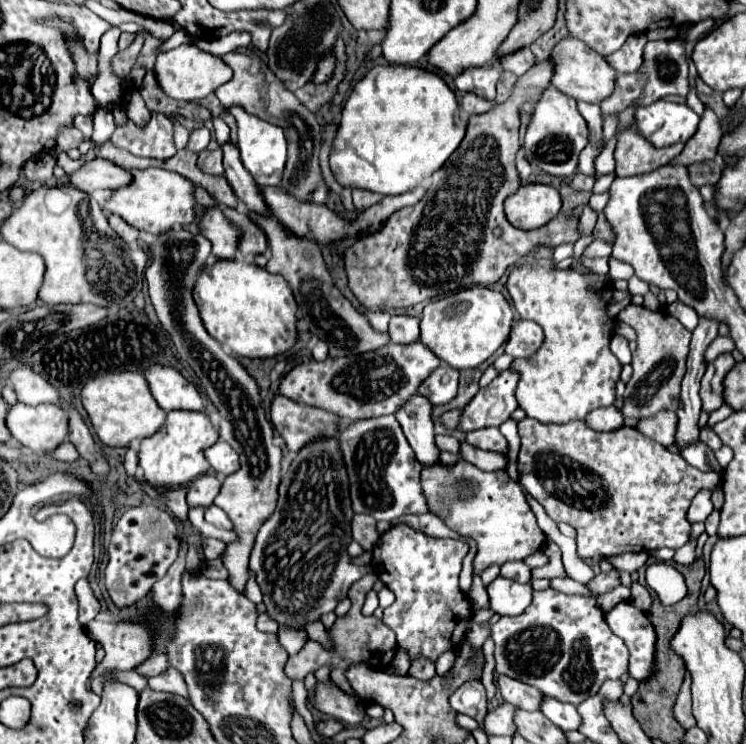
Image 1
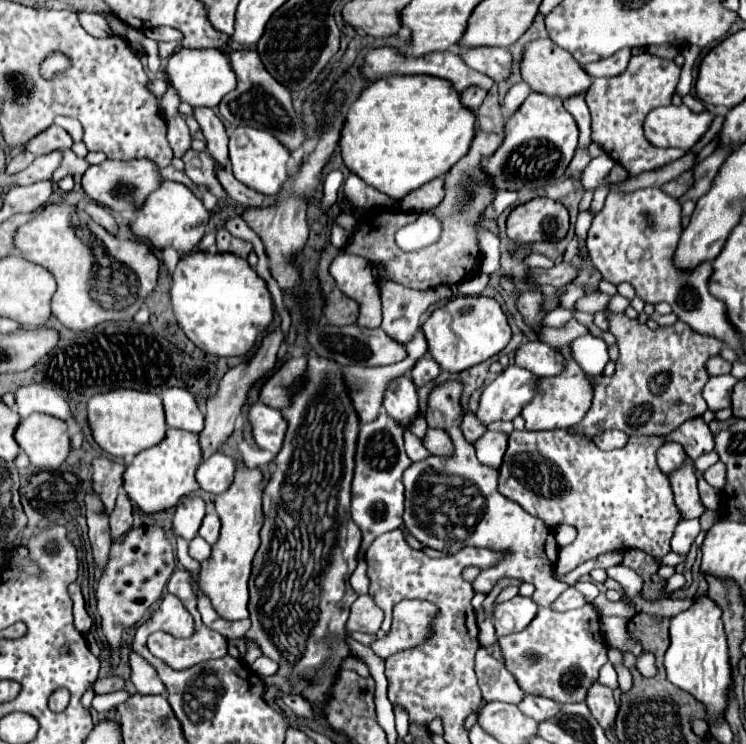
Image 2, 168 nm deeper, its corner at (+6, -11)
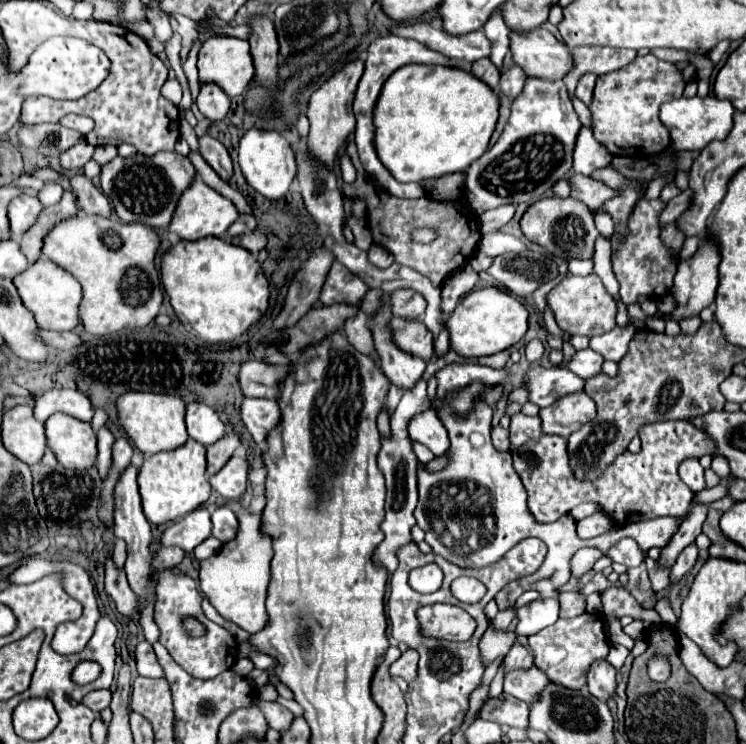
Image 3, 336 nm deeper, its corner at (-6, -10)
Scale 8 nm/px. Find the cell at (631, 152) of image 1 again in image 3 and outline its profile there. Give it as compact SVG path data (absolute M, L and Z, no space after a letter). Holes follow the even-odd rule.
M638 56L626 68L616 72L608 72L598 76L594 88L594 102L590 106L592 112L592 132L594 138L608 148L612 156L624 158L652 158L666 152L672 144L666 126L660 122L658 110L664 102L680 98L684 92L686 80L670 62L658 60L656 56Z

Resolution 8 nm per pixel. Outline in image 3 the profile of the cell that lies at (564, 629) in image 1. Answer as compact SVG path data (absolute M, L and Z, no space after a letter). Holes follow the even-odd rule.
M586 612L576 618L560 618L556 624L528 636L528 648L534 654L534 666L542 670L550 682L570 690L582 690L586 686L586 674L590 666L596 660L604 660L610 652L604 620L598 612Z

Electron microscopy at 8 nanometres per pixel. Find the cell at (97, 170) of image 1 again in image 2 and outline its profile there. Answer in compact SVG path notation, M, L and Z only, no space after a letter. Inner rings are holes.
M106 159L100 165L92 165L84 173L82 187L92 199L110 207L118 215L130 213L130 219L132 219L136 215L136 211L144 205L148 195L152 191L156 191L156 187L160 187L162 181L164 179L160 175L160 169L156 169L156 163L152 163L150 159L132 159L132 161L110 161L110 159ZM114 189L116 189L116 195L114 195Z

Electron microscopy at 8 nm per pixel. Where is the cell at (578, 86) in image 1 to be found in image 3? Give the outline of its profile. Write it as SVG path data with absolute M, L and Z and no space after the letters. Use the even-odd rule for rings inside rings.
M536 28L528 34L510 34L510 50L514 62L532 78L562 80L572 68L574 58L564 42L556 40L546 28Z

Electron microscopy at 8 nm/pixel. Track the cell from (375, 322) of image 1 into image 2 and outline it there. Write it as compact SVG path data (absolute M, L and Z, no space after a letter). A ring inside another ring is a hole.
M338 253L330 265L330 275L334 277L338 289L344 295L360 303L360 315L356 323L360 327L370 327L370 329L380 327L382 323L380 293L368 261L360 255Z

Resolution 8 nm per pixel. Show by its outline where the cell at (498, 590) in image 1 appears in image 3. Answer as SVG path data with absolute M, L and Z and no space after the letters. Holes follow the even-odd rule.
M538 598L526 606L520 606L516 610L518 624L516 624L516 634L520 636L530 636L540 632L546 626L552 626L558 620L558 600L550 598Z

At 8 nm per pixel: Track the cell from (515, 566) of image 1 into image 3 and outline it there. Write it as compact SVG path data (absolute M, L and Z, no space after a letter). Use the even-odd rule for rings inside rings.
M508 606L508 608L504 608L504 610L498 610L498 614L496 614L492 626L502 630L502 628L508 628L512 620L514 620L514 606Z

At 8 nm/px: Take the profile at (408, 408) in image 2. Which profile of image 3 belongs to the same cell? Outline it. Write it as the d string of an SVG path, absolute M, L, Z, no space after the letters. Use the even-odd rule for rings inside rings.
M386 296L384 310L380 310L380 314L376 314L376 318L370 320L370 330L374 334L374 346L380 354L380 366L384 374L396 388L406 392L406 390L412 390L416 382L422 378L426 362L422 358L404 354L402 350L394 346L390 338L390 330L388 330L390 318L392 314L388 310L388 296Z

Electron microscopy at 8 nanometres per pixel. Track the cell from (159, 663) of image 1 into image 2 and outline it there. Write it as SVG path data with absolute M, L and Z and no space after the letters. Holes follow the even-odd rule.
M110 675L110 677L104 677L104 679L98 679L94 683L94 695L102 695L102 693L112 693L112 691L118 691L118 689L130 689L130 683L124 683L118 675Z

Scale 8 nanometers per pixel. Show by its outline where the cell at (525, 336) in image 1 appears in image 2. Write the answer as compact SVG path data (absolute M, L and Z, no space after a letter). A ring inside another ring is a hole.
M530 341L522 345L520 351L516 353L516 365L526 367L540 377L552 377L564 371L564 355L550 345L544 345L540 341Z

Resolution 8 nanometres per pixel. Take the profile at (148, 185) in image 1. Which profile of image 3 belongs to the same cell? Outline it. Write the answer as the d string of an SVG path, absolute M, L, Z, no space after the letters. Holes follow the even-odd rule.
M196 178L180 196L172 222L168 224L168 232L178 234L182 240L200 240L206 236L222 236L226 232L226 228L236 222L238 218L238 210L236 206L224 198L222 194L218 194L216 190L212 190L208 184L204 184L202 178Z

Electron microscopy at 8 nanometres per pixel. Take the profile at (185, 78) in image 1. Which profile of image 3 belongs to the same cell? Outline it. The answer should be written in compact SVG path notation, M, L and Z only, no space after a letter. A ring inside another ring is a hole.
M224 36L206 38L198 52L198 70L200 70L200 84L216 84L230 98L240 96L254 76L248 42L240 40L240 38L224 38Z

